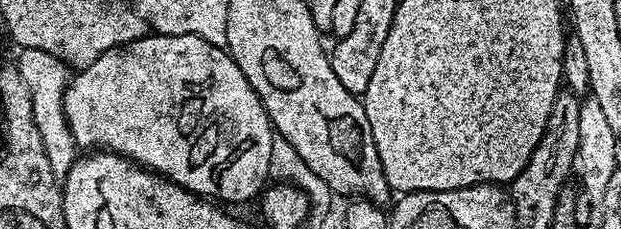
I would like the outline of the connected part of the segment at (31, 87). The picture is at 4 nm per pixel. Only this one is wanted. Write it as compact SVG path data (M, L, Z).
M22 49L19 54L16 64L20 75L24 75L24 83L28 83L28 91L32 93L32 113L36 119L36 127L40 130L40 139L44 139L44 151L48 151L48 163L52 163L55 177L65 179L76 160L74 136L66 125L66 116L64 115L64 91L70 83L72 70L69 65L65 65L63 61L56 59L56 55L50 55L48 51Z

